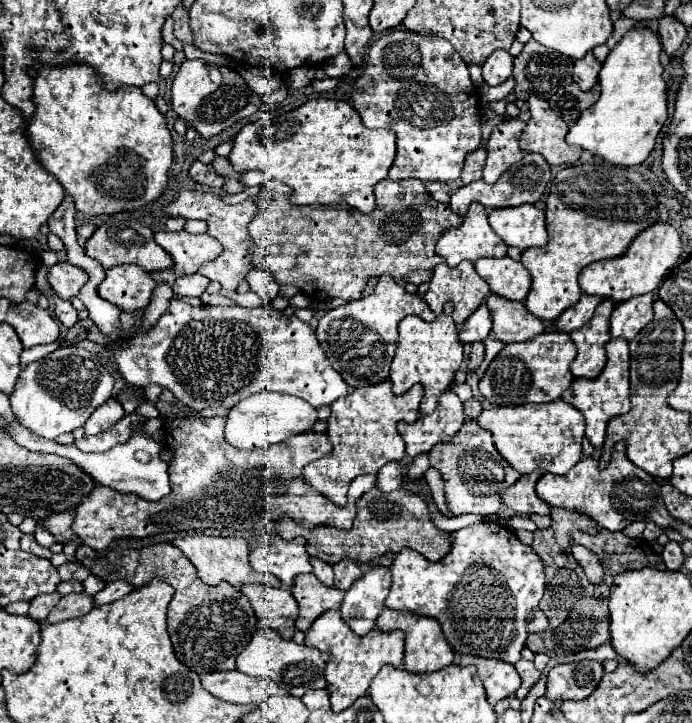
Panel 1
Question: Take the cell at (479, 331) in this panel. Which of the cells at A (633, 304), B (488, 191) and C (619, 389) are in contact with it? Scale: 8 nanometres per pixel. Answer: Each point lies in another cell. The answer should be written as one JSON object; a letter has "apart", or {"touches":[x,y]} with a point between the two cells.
{"A":"apart","B":"apart","C":"apart"}

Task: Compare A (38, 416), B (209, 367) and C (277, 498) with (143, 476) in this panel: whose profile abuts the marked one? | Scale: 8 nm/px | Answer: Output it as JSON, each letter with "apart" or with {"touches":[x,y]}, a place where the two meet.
{"A":{"touches":[33,432]},"B":"apart","C":{"touches":[137,495]}}

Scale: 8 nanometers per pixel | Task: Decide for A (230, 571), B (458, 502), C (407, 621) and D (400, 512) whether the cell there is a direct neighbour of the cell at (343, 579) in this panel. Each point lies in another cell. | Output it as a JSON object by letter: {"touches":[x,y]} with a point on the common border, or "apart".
{"A":"apart","B":"apart","C":"apart","D":{"touches":[344,559]}}

